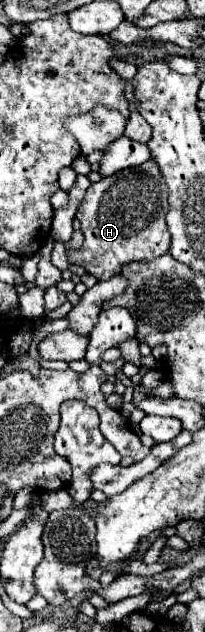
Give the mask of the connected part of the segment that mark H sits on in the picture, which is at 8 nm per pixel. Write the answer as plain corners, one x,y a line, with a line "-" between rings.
149,158
141,166
133,166
127,170
121,170
119,174
101,178
97,184
91,184
87,188
87,194
75,214
75,218
81,222
81,232
83,232
85,240
79,250
71,250
67,254
69,264
77,264
77,266
85,268
97,280
109,280
115,274
119,274
119,266
123,266
127,262
155,260
155,258
167,254
169,242
171,242
167,222
165,222
167,212
169,212
169,188
153,158

